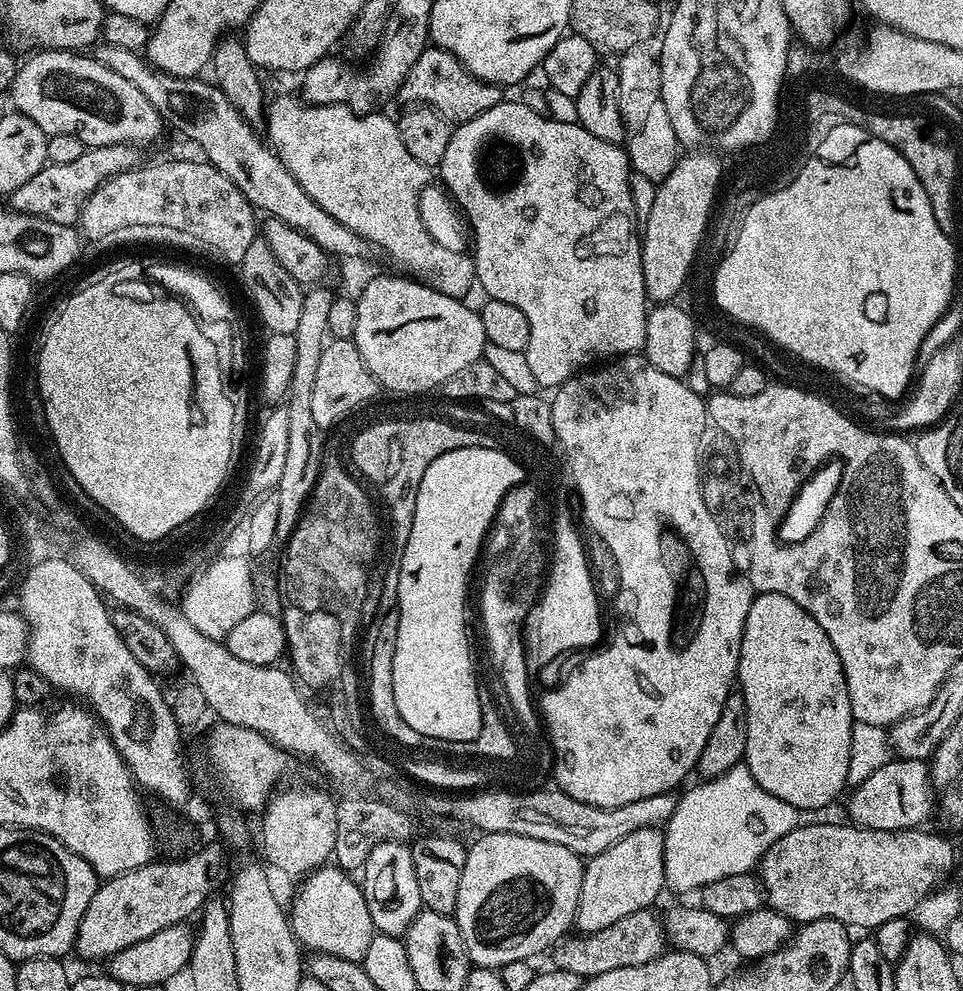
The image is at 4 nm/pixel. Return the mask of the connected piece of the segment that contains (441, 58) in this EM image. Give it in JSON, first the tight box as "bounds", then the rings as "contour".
{"bounds":[398,46,502,126],"contour":[[[429,46],[422,50],[422,54],[418,54],[418,62],[414,62],[410,74],[400,86],[398,100],[401,100],[404,106],[433,108],[435,112],[442,114],[442,118],[446,118],[449,124],[455,126],[466,123],[470,118],[478,118],[478,114],[486,114],[490,106],[498,106],[502,99],[500,92],[502,92],[501,85],[488,84],[485,80],[479,80],[477,76],[470,74],[470,70],[466,70],[466,66],[462,66],[458,58],[454,58],[454,54],[435,46]]]}

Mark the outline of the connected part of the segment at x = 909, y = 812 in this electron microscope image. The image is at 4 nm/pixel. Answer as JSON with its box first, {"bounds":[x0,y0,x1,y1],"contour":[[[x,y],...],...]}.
{"bounds":[848,758,934,830],"contour":[[[893,758],[882,766],[882,770],[874,770],[866,782],[855,785],[851,789],[852,797],[848,800],[848,812],[851,823],[861,828],[873,828],[874,830],[902,830],[903,828],[920,828],[923,820],[934,812],[934,789],[930,779],[930,768],[922,760],[902,760]]]}

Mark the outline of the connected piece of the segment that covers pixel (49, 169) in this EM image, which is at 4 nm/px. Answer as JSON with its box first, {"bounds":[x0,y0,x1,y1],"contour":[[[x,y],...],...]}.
{"bounds":[10,144,137,225],"contour":[[[115,144],[105,148],[85,147],[84,153],[75,162],[66,162],[66,166],[45,164],[30,182],[18,186],[18,190],[10,193],[10,207],[13,212],[25,212],[28,216],[41,216],[43,220],[59,224],[75,225],[80,219],[84,203],[112,176],[137,167],[137,149],[131,144]]]}

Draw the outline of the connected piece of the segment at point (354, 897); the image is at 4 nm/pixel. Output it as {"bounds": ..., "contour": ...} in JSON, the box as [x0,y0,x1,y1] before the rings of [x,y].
{"bounds":[290,866,378,962],"contour":[[[325,866],[317,868],[314,872],[309,872],[304,884],[300,888],[300,893],[290,904],[290,923],[292,933],[300,941],[305,949],[313,948],[313,953],[324,953],[326,955],[336,955],[338,958],[355,960],[362,962],[366,958],[366,950],[370,942],[378,934],[374,922],[370,922],[370,910],[366,910],[366,898],[364,889],[359,883],[356,884],[349,873],[344,872],[335,866]]]}

